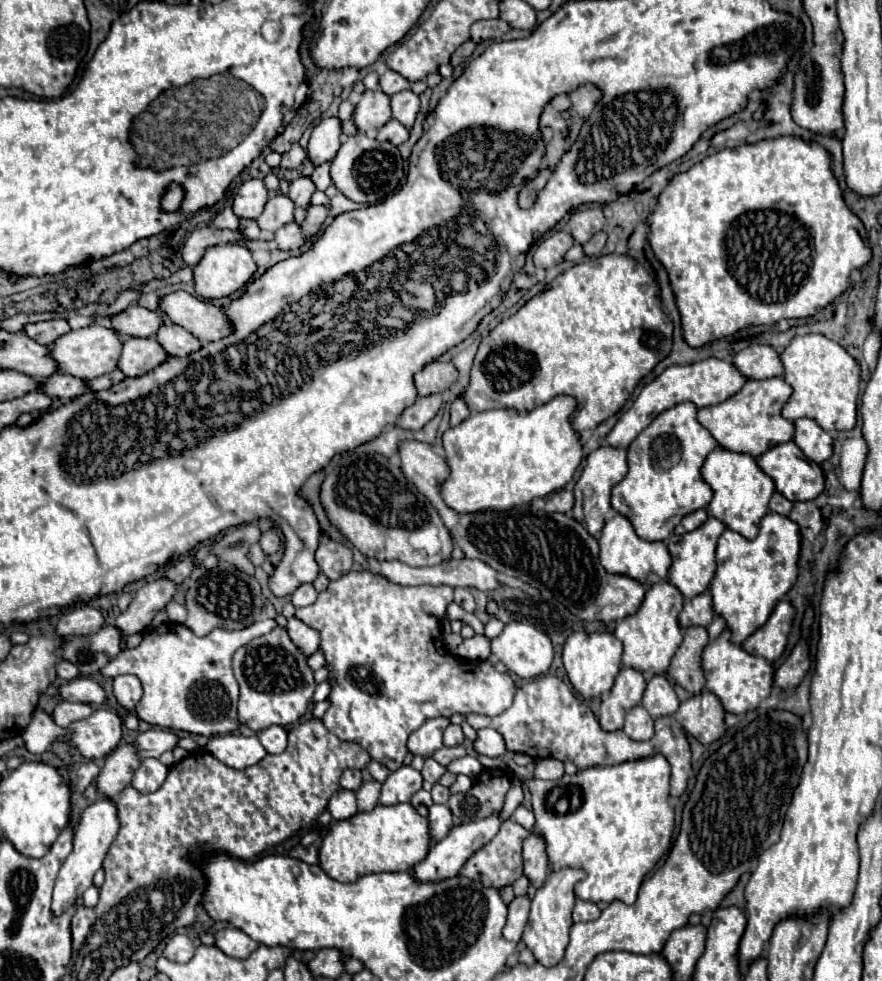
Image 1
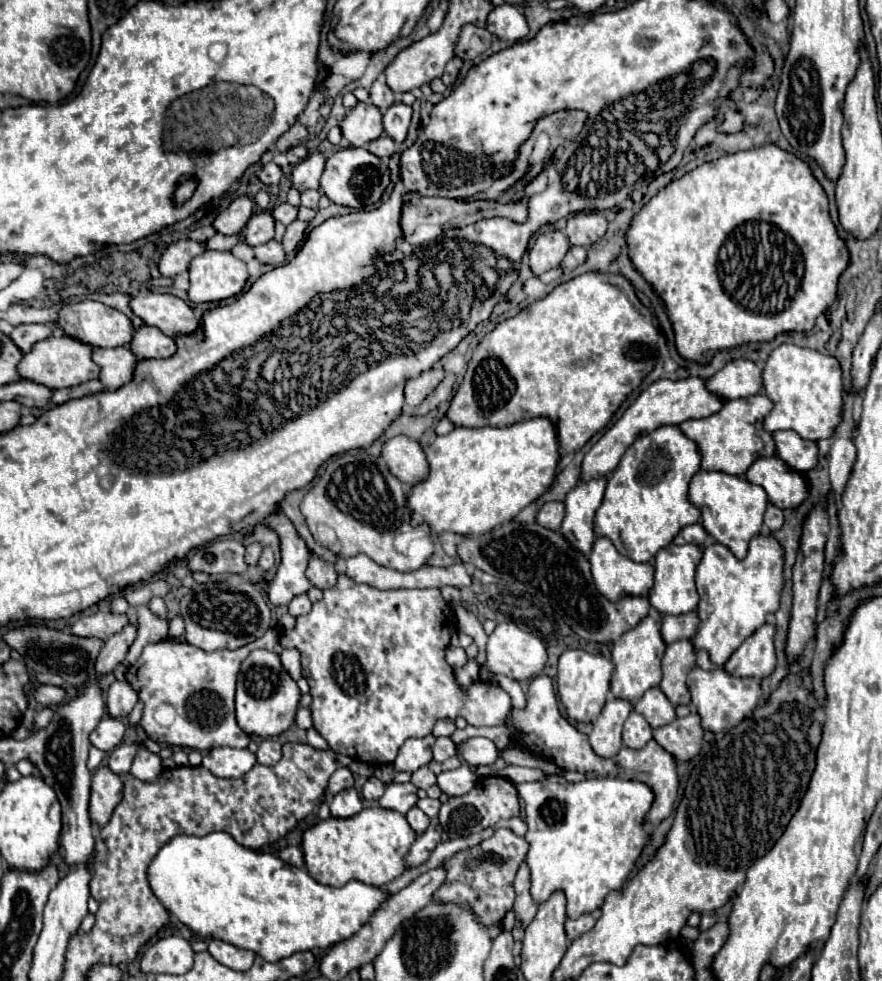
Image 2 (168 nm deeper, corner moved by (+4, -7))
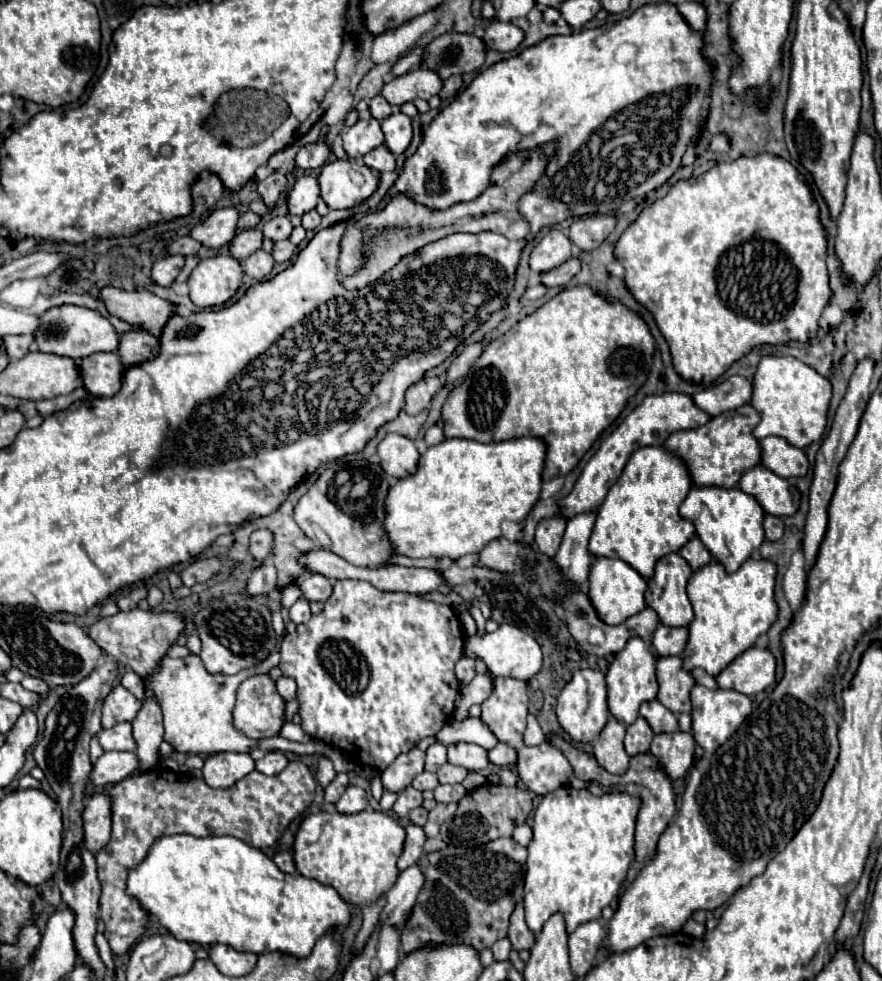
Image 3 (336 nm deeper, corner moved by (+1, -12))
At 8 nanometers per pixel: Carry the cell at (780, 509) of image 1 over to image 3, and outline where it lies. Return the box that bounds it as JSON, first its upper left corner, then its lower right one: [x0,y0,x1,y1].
[763,516,783,540]

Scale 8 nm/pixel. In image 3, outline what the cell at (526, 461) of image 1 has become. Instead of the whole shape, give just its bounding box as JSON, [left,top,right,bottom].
[383,438,545,558]

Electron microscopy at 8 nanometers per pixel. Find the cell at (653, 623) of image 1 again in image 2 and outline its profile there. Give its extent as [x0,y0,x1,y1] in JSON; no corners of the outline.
[612,615,666,701]

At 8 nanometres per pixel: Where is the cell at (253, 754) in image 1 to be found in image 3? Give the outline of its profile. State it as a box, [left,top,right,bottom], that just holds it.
[203,752,255,788]

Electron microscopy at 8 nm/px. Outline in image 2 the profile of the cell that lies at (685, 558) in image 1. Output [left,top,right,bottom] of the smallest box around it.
[648,543,702,615]

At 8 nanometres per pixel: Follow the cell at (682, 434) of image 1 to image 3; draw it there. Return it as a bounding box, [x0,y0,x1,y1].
[589,446,695,580]

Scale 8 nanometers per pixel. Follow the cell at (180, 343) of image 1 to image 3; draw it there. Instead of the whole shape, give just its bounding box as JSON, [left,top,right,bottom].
[117,330,159,368]

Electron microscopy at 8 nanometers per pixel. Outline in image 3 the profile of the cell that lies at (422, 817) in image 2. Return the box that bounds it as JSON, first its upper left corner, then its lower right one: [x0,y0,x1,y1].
[397,824,425,870]

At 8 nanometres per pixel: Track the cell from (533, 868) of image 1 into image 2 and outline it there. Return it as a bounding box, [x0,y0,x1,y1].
[514,861,538,927]

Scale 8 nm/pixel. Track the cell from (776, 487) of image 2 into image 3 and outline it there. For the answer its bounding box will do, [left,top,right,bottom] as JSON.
[739,464,799,518]

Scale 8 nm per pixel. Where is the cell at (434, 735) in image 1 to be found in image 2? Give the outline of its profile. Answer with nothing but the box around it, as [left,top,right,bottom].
[394,733,436,773]

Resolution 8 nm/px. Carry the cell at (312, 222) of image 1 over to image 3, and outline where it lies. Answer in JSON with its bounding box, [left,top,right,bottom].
[271,240,297,264]

